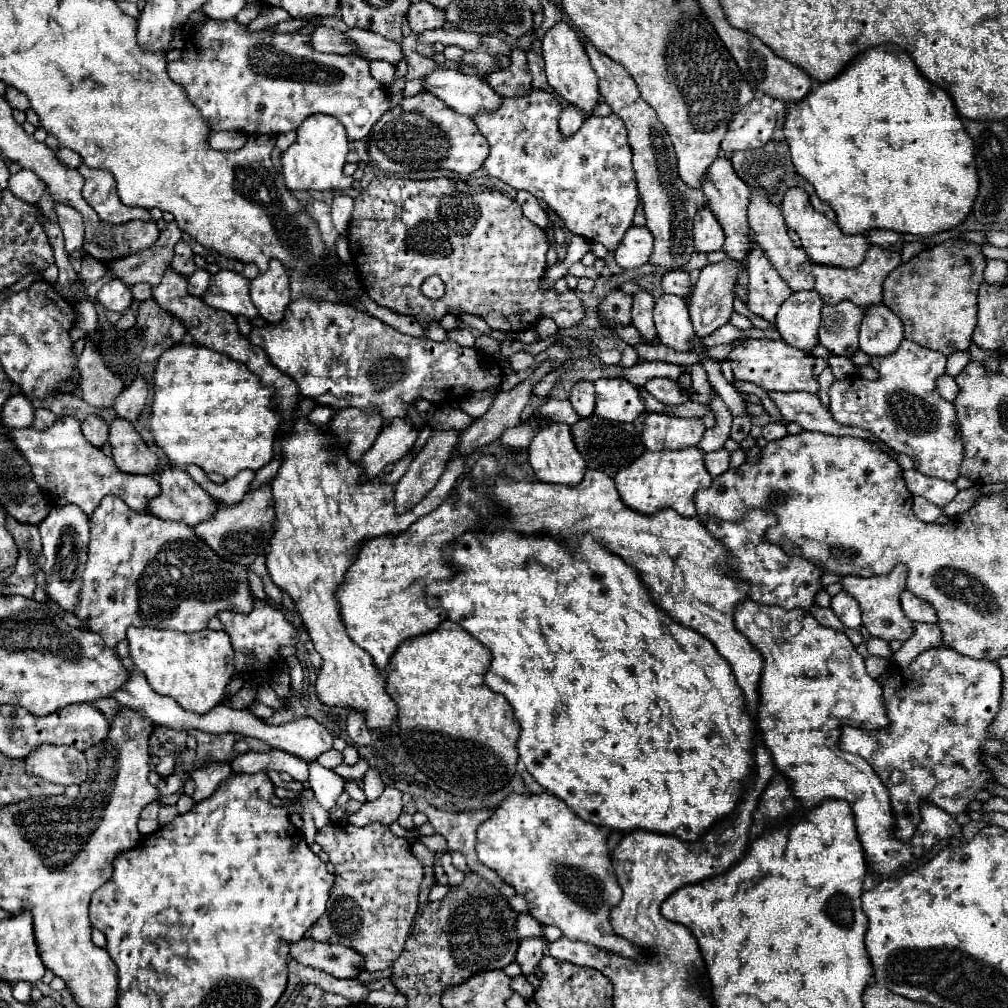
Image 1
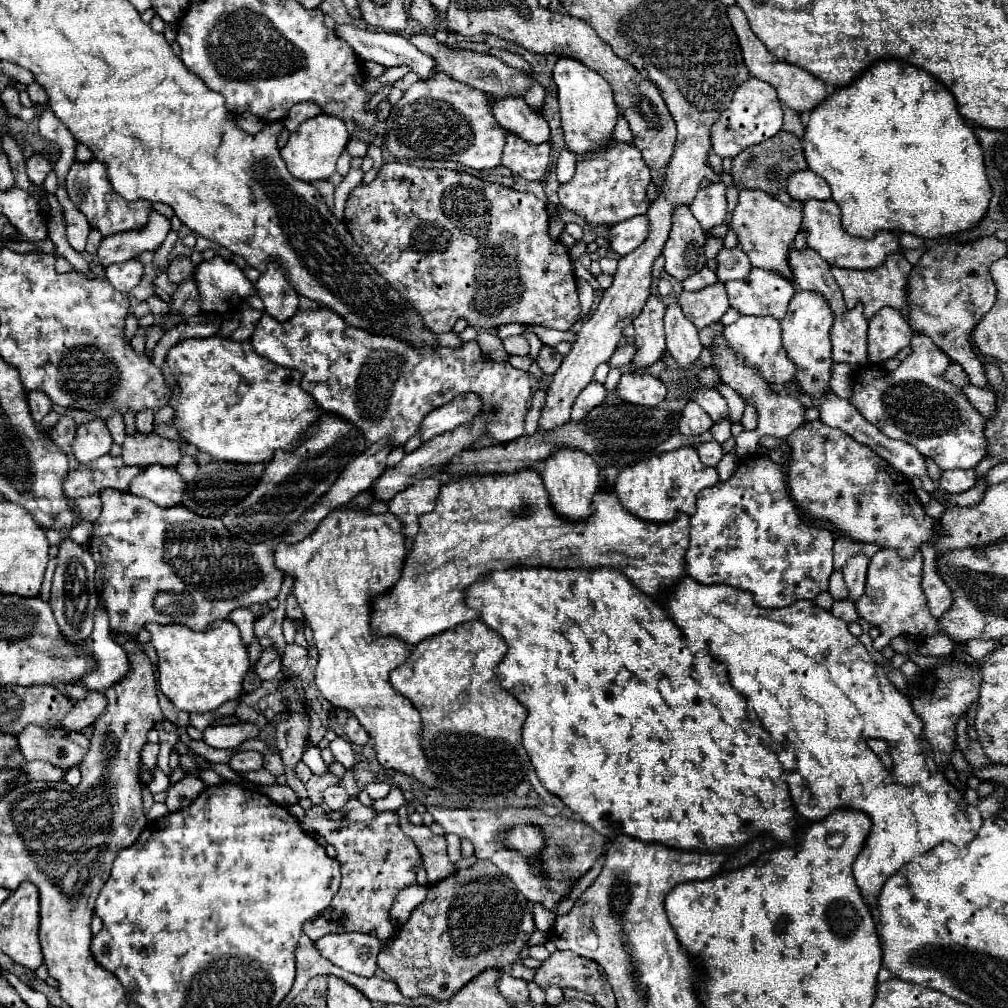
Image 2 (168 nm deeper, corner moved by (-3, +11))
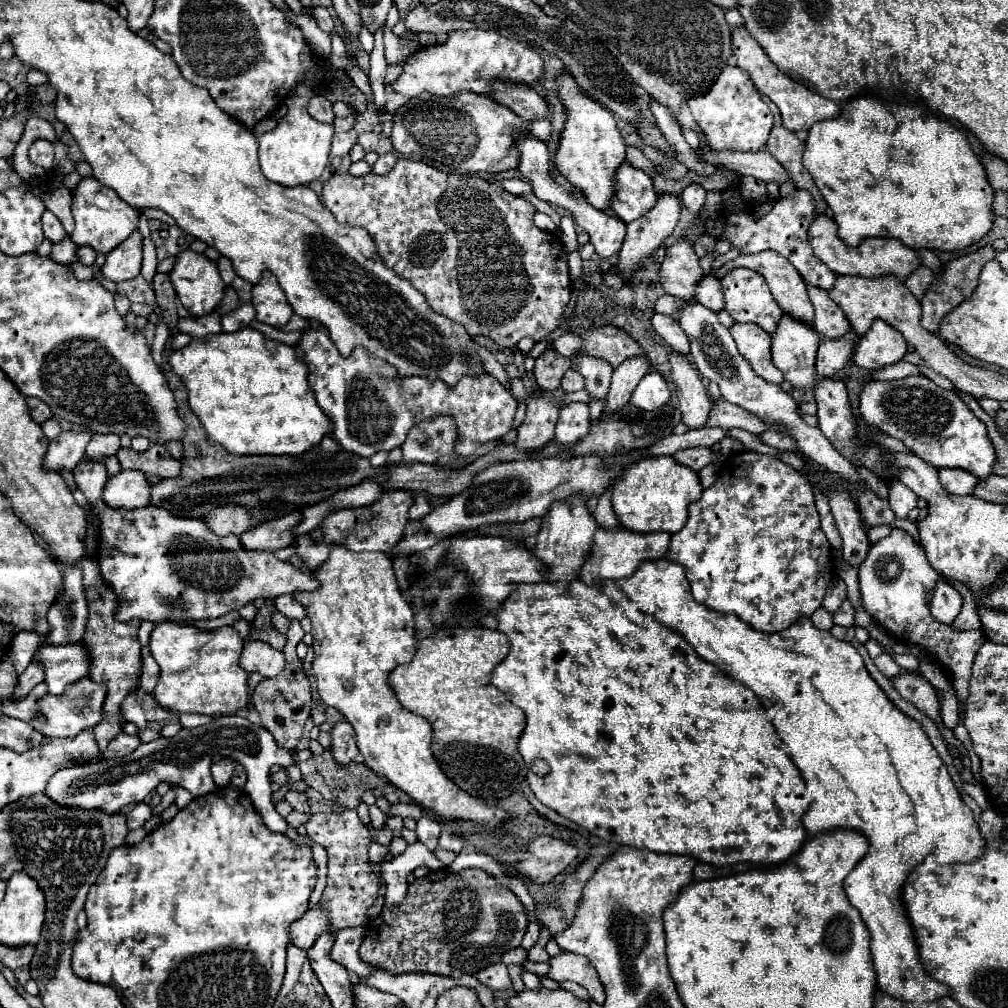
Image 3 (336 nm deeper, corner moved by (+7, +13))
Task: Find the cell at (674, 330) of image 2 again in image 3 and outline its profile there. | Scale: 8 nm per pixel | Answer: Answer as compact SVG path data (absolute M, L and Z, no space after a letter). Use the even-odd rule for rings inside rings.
M672 351L668 361L672 365L670 375L676 385L676 397L680 401L682 423L688 429L702 429L708 421L708 413L712 411L712 399L708 397L704 381L692 369L692 365L686 361L684 355Z

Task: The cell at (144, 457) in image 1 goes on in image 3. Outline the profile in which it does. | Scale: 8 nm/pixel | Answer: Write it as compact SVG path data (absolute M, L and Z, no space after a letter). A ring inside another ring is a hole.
M152 443L144 453L136 453L134 449L120 449L116 457L122 469L134 469L146 475L158 475L162 479L178 477L182 469L182 463L176 461L164 445L156 445L156 443Z

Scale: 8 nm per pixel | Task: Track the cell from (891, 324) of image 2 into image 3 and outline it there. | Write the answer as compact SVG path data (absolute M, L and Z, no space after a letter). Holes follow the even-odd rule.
M874 321L870 331L860 339L858 349L854 353L854 363L864 369L878 371L886 365L894 365L902 361L908 351L908 343L902 333L892 329L884 321Z

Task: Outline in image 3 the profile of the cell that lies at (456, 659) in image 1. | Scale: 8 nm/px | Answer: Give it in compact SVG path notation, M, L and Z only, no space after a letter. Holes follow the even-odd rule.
M486 627L440 629L434 637L420 641L418 651L408 665L400 665L390 673L390 685L400 703L412 713L422 715L432 723L434 729L432 751L442 771L460 789L486 801L498 801L518 791L528 771L524 759L518 753L518 739L526 727L526 715L490 683L494 667L508 655L508 649L510 649L508 637L496 629Z

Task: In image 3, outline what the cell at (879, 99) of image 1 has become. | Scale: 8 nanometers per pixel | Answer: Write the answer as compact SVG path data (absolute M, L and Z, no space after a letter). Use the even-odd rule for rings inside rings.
M868 95L868 97L856 97L848 101L836 119L828 121L818 121L812 125L808 131L808 141L806 141L806 151L804 151L804 165L814 177L818 189L822 191L828 207L832 209L832 217L838 225L838 237L846 241L850 247L858 247L864 239L868 237L890 237L890 239L900 239L906 247L912 249L940 249L940 251L962 251L970 247L972 243L980 241L994 223L994 213L992 213L992 201L994 201L994 191L990 189L990 183L986 179L986 171L982 161L974 155L968 137L948 119L936 117L924 103L908 103L904 99L894 99L894 101L882 101L880 97Z

